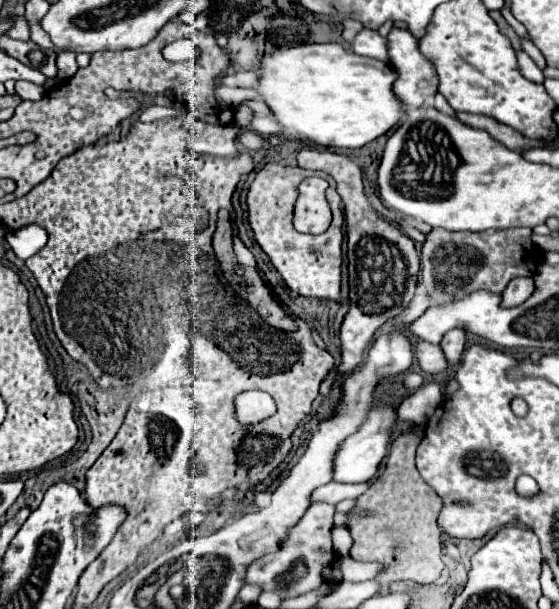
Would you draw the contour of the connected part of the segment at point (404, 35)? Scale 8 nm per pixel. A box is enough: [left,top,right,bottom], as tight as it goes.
[386,27,438,107]

